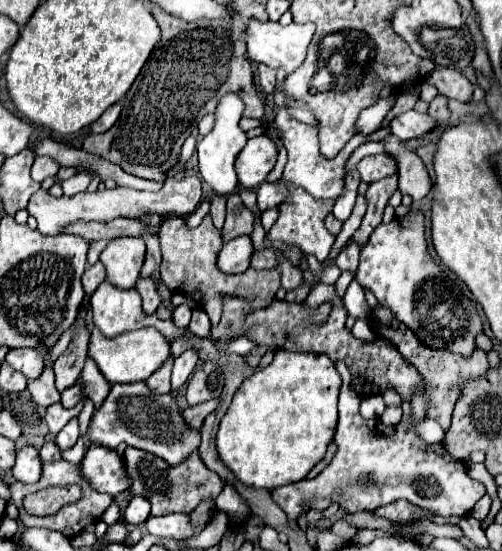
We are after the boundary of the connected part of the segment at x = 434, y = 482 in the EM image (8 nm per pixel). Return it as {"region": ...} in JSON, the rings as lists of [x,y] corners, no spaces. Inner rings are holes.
{"region":[[[335,362],[343,378],[339,392],[339,422],[333,436],[337,452],[329,466],[313,480],[299,480],[271,492],[273,500],[287,512],[289,520],[297,520],[305,504],[325,510],[331,502],[339,502],[347,512],[375,510],[393,500],[405,498],[415,506],[439,514],[443,518],[467,516],[477,500],[485,494],[485,486],[467,474],[461,460],[449,456],[443,444],[425,444],[405,424],[385,426],[381,420],[365,420],[359,414],[361,398],[351,390],[351,374],[343,362]]]}

